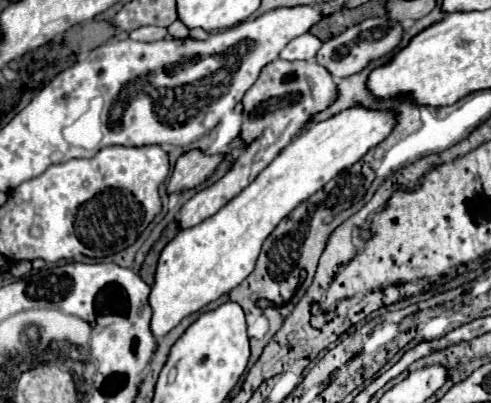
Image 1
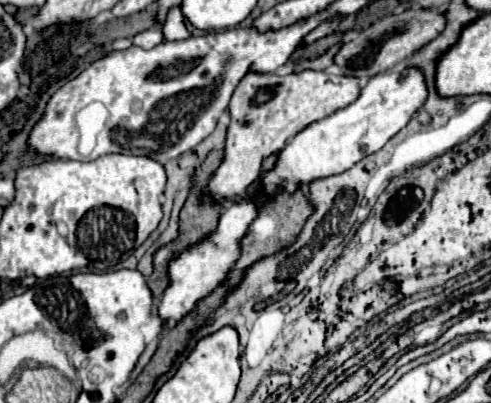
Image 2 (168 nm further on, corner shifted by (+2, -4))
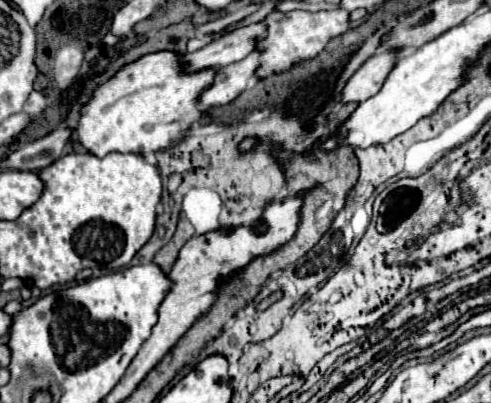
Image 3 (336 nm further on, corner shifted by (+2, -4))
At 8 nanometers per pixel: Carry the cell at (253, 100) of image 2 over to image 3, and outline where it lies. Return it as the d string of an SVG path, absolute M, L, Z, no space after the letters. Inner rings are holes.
M377 49L374 55L346 81L342 89L342 103L360 103L376 95L394 65L396 53L392 49Z

